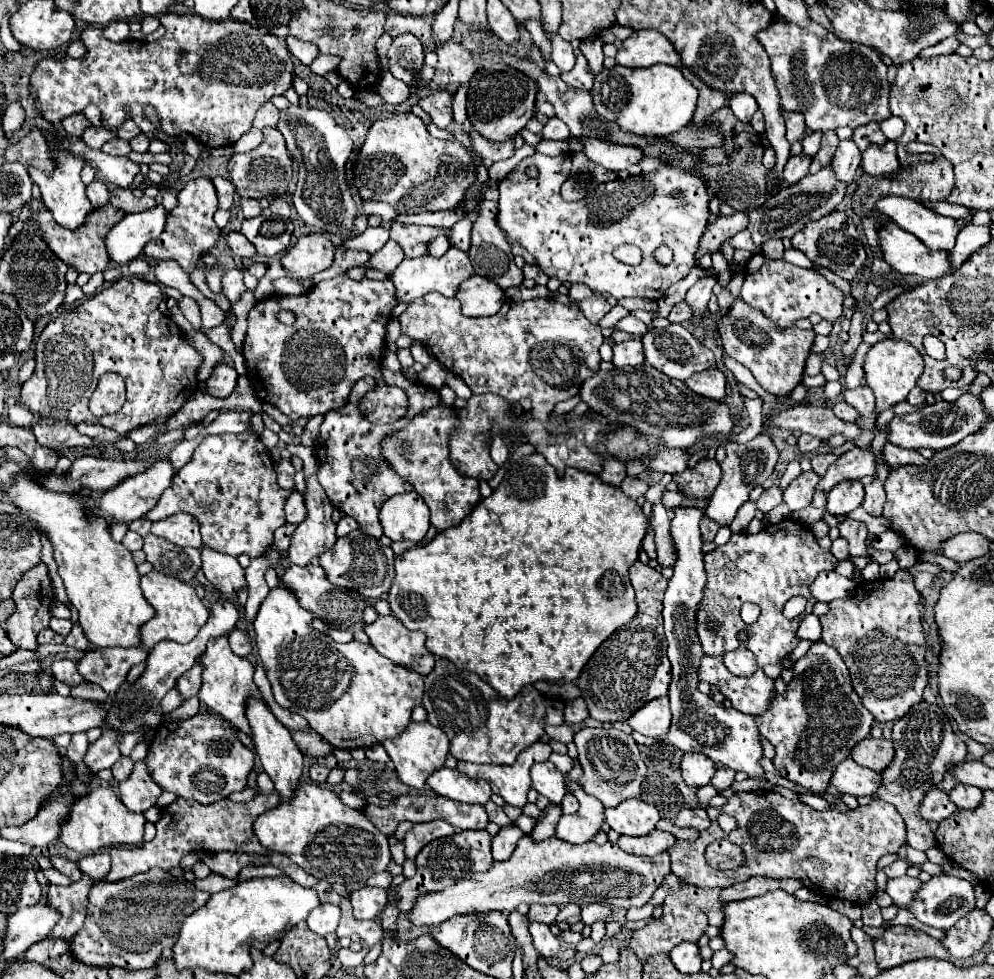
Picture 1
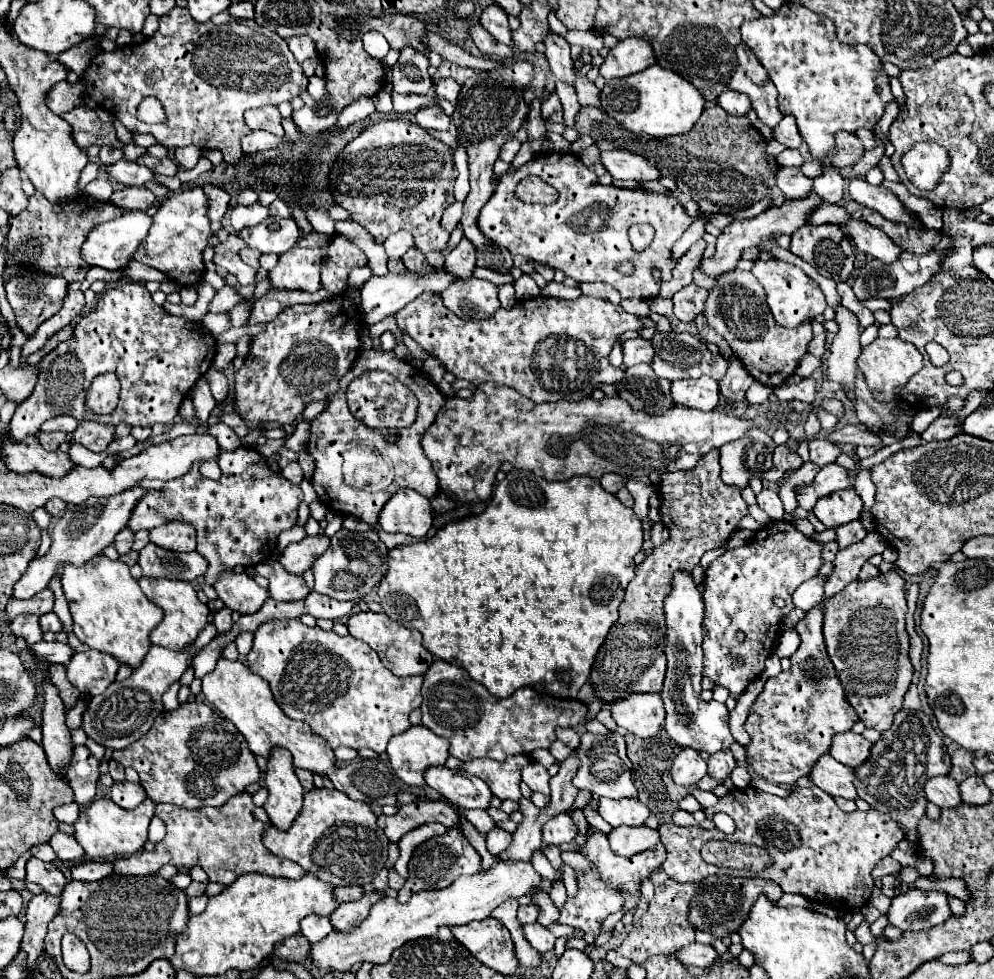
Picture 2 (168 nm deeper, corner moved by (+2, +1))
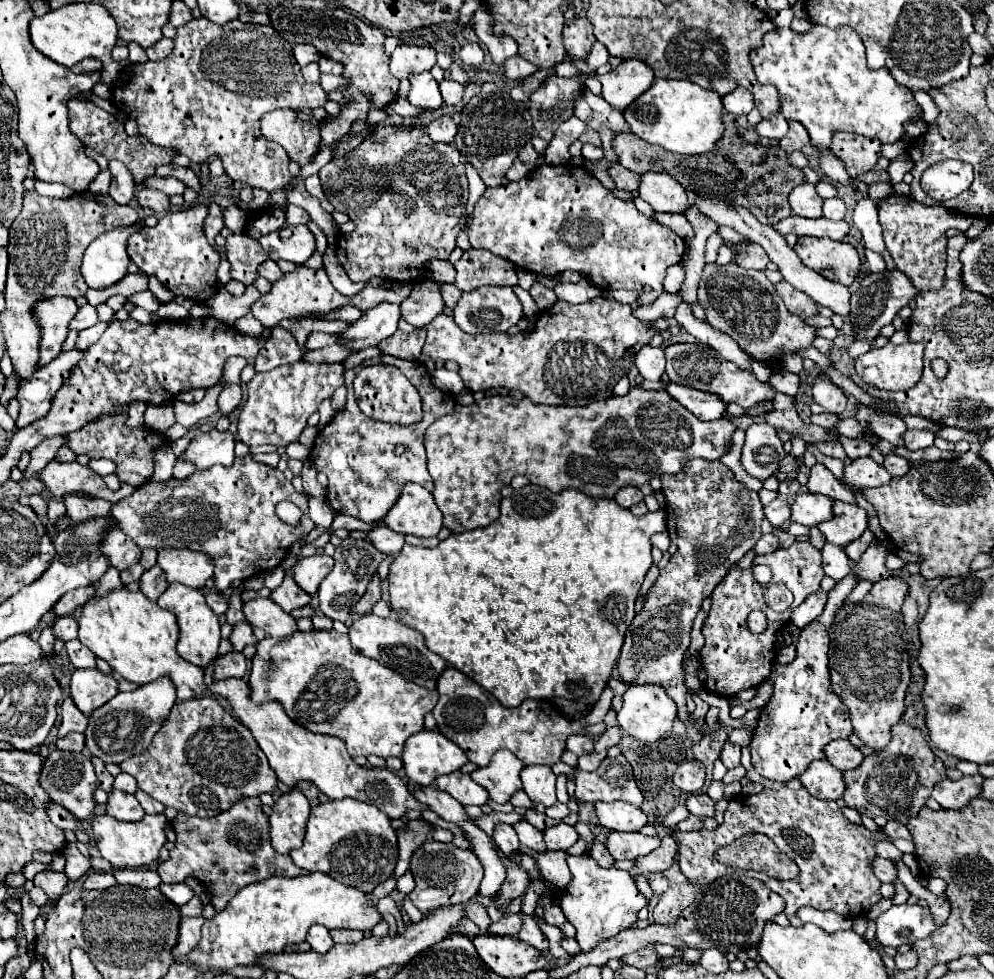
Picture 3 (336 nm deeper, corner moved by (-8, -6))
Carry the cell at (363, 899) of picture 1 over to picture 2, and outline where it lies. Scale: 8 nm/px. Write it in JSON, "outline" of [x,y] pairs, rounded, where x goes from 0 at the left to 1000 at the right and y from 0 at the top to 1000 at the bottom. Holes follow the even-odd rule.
{"outline":[[[368,912],[362,920],[354,920],[354,922],[344,922],[334,935],[332,935],[332,943],[338,951],[354,951],[358,949],[368,937],[372,926],[380,920],[380,912]]]}

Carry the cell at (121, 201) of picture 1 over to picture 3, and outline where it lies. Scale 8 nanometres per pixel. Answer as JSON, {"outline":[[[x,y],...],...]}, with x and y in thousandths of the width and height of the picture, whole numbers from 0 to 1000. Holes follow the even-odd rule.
{"outline":[[[143,192],[143,194],[137,198],[137,206],[139,206],[141,212],[151,212],[151,215],[155,215],[157,219],[161,219],[161,217],[165,217],[165,215],[171,212],[169,200],[163,198],[163,196],[159,196],[159,194],[147,194],[147,192]]]}

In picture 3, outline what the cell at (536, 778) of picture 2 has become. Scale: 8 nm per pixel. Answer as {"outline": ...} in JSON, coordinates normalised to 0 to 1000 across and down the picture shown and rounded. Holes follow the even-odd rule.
{"outline":[[[529,782],[523,795],[527,799],[527,809],[537,821],[559,821],[559,791],[553,782]]]}

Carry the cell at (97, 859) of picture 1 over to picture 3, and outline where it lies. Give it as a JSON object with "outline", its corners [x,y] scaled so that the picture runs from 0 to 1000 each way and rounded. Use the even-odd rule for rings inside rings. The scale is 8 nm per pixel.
{"outline":[[[91,891],[87,897],[85,897],[85,907],[87,909],[105,909],[105,907],[111,907],[117,903],[117,897],[113,891]]]}

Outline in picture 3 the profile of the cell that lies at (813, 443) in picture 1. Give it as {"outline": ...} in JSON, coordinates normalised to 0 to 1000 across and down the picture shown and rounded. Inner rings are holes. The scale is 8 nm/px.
{"outline":[[[829,421],[829,423],[817,423],[817,425],[815,425],[815,431],[833,439],[833,437],[837,437],[837,435],[843,431],[843,425],[833,423],[833,421]]]}

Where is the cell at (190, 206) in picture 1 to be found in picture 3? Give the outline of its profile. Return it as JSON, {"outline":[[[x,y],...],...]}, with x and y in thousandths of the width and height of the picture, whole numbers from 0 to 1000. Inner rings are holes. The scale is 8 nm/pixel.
{"outline":[[[205,208],[191,210],[179,217],[167,217],[155,233],[147,233],[139,241],[131,243],[129,257],[131,257],[133,268],[143,278],[157,282],[177,302],[185,302],[195,308],[207,308],[221,294],[219,284],[217,284],[221,261],[209,249],[205,241],[207,221],[209,221],[209,210]]]}

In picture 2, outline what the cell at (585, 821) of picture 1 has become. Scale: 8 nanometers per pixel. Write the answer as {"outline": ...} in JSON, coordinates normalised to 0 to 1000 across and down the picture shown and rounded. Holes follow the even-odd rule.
{"outline":[[[563,830],[555,835],[547,847],[545,847],[545,859],[549,863],[563,863],[563,861],[571,861],[579,855],[579,845],[570,830]]]}

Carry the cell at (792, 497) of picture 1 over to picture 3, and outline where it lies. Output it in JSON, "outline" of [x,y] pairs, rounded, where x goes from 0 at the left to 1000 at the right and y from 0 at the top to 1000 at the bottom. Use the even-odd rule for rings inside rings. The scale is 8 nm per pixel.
{"outline":[[[827,474],[817,476],[817,484],[815,484],[815,490],[811,496],[815,503],[831,505],[831,507],[837,507],[847,513],[859,513],[859,507],[849,498],[849,494],[845,494],[841,490],[841,486]]]}

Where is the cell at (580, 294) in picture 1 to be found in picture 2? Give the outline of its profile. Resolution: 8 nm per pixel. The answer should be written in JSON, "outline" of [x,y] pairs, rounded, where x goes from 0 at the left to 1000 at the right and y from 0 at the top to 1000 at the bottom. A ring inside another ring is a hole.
{"outline":[[[584,289],[584,295],[588,301],[596,301],[596,303],[608,303],[608,305],[614,305],[616,309],[624,309],[626,303],[624,299],[614,293],[612,289]]]}

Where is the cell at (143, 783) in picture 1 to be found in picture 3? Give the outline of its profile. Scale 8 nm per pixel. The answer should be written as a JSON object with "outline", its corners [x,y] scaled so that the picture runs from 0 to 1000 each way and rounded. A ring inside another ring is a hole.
{"outline":[[[121,807],[111,809],[107,829],[119,838],[125,838],[125,840],[139,840],[147,831],[135,811],[127,811]]]}

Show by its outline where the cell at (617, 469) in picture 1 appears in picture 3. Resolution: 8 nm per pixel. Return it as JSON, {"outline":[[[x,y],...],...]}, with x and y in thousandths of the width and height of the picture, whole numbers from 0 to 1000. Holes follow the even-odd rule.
{"outline":[[[628,496],[628,498],[624,498],[622,505],[618,507],[618,511],[620,511],[626,519],[634,519],[636,515],[644,513],[646,509],[648,509],[648,505],[646,505],[646,501],[640,498],[640,496]]]}

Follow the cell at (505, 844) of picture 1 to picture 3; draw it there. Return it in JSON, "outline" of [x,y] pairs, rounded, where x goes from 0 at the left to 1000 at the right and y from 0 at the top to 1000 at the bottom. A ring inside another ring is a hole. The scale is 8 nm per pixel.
{"outline":[[[501,840],[495,854],[497,854],[499,864],[503,866],[503,870],[505,870],[509,876],[513,876],[517,870],[521,870],[523,860],[521,860],[521,854],[519,854],[519,850],[517,850],[515,844]]]}

